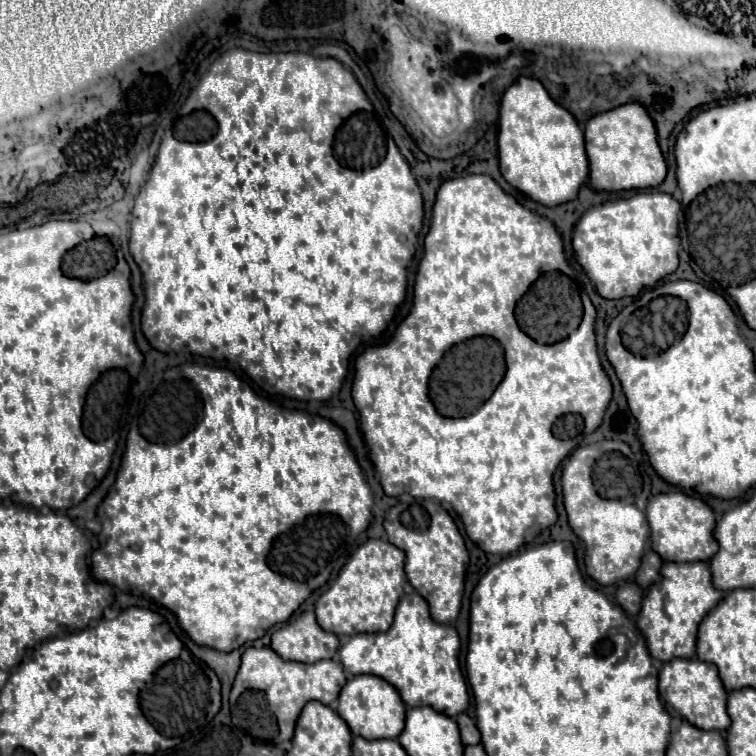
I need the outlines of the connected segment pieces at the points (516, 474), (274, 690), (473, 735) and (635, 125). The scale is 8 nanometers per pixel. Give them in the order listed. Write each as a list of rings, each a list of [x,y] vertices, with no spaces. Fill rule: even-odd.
[[[490,175],[450,179],[436,193],[430,231],[424,237],[424,255],[414,279],[410,313],[400,321],[388,343],[366,347],[354,363],[352,399],[360,413],[360,433],[368,447],[368,457],[384,493],[388,497],[410,493],[412,497],[450,503],[462,519],[466,535],[486,553],[516,553],[520,545],[530,543],[542,529],[556,523],[552,475],[560,461],[586,435],[598,429],[612,399],[612,385],[600,367],[596,351],[594,307],[588,321],[582,321],[576,333],[554,345],[540,345],[524,335],[518,325],[514,327],[514,303],[540,273],[554,270],[574,271],[564,259],[556,227],[548,219],[516,203]],[[476,335],[494,337],[496,341],[472,339]]]
[[[270,647],[246,649],[242,665],[236,675],[230,699],[238,723],[254,739],[264,743],[286,743],[294,735],[294,723],[308,701],[322,701],[334,705],[340,689],[346,683],[346,675],[336,661],[318,661],[314,665],[282,661]]]
[[[460,713],[456,717],[456,723],[458,723],[458,729],[460,729],[462,745],[478,745],[480,743],[480,733],[478,733],[474,721],[466,713]]]
[[[626,103],[594,115],[584,127],[586,155],[590,161],[590,187],[594,191],[630,191],[658,187],[666,177],[666,161],[656,141],[656,129],[646,109]]]

